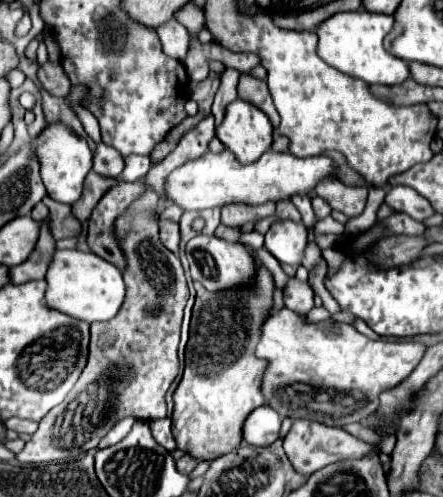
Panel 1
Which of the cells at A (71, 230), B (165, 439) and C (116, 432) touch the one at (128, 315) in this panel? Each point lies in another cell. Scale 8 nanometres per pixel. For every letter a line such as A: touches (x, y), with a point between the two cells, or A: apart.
A: apart
B: touches (156, 418)
C: touches (113, 425)

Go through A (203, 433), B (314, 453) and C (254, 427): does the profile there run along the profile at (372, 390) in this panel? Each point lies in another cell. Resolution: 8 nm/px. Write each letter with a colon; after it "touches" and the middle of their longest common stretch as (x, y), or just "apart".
A: touches (262, 358)
B: touches (318, 422)
C: touches (274, 410)

